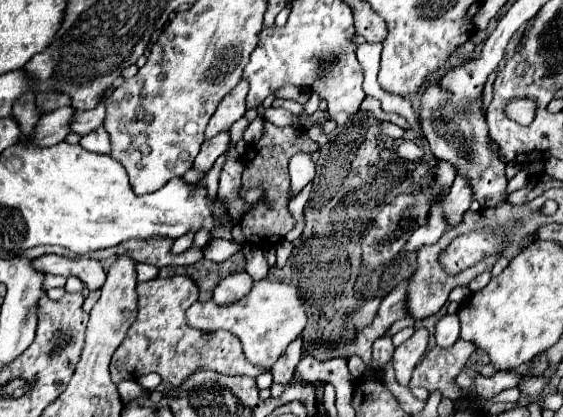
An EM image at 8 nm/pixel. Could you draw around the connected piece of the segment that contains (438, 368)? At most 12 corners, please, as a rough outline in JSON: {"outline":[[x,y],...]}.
{"outline":[[462,339],[434,347],[416,365],[410,387],[460,399],[454,383],[474,347]]}

